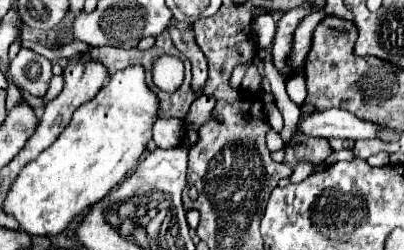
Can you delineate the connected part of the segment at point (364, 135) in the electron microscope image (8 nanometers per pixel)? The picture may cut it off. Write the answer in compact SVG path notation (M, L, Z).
M327 109L323 113L315 111L303 117L295 131L311 135L311 137L341 137L341 139L373 139L383 127L373 127L373 123L363 123L355 115L349 115L341 109Z

